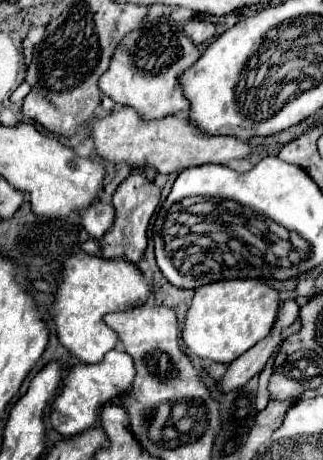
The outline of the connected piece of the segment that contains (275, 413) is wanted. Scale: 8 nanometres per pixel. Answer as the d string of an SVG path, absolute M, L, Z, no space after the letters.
M286 399L286 401L270 401L268 407L256 415L254 423L256 425L268 425L268 427L276 429L284 421L284 415L286 415L286 411L288 411L288 407L292 403L294 401L290 401L290 399Z

